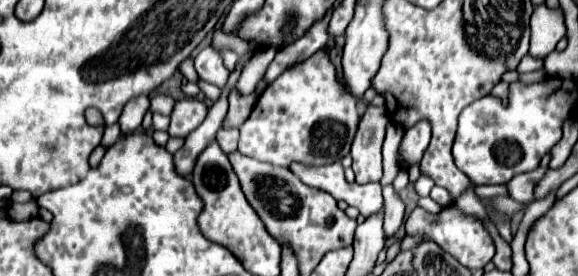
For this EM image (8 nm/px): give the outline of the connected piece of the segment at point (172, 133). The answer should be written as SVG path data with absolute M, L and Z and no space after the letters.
M180 100L174 106L174 112L170 116L168 136L170 138L186 138L190 132L194 132L206 118L208 106L200 100Z

